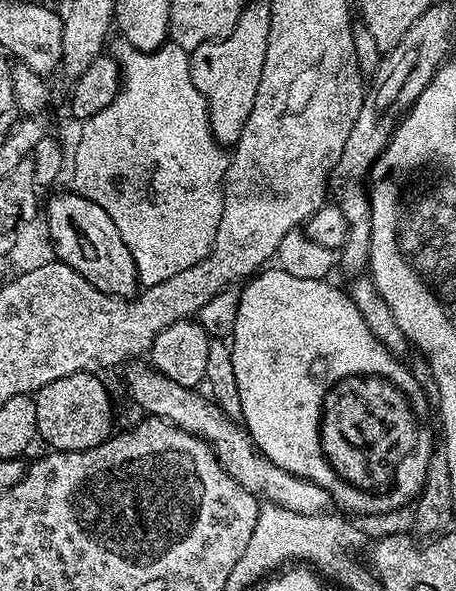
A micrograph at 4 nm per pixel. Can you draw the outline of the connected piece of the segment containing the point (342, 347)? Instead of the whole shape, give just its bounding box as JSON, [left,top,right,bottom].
[229,269,437,516]

